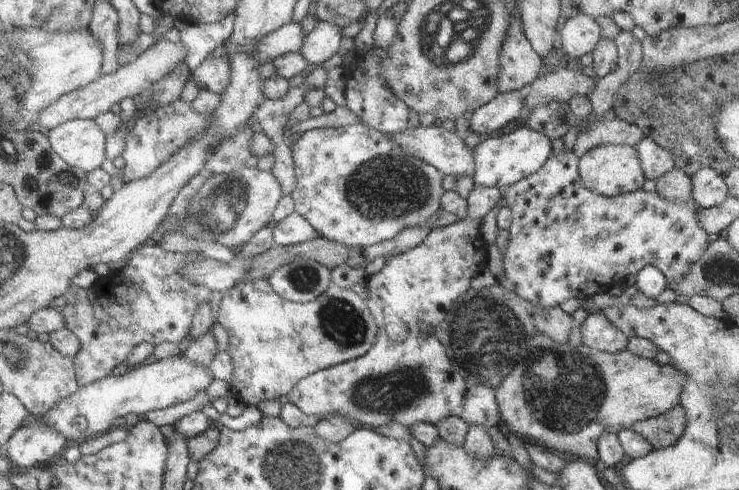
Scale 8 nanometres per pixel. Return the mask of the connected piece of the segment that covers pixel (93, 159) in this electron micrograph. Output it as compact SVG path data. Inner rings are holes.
M75 119L60 124L46 132L53 150L72 167L88 175L101 168L107 160L105 139L107 135L96 120Z

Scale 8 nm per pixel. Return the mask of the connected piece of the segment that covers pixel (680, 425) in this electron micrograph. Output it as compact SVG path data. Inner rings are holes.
M677 405L665 414L647 418L643 422L635 422L628 429L647 440L651 444L651 448L660 449L675 444L683 434L683 428L685 428L683 408Z

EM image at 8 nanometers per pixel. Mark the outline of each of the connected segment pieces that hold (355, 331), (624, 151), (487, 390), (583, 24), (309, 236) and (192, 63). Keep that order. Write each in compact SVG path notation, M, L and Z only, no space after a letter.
M261 278L244 280L222 293L216 322L227 330L227 351L235 364L235 378L230 382L231 391L247 405L253 406L259 406L263 400L279 400L289 396L295 386L310 374L361 358L375 346L379 332L378 320L368 300L351 289L332 285L313 302L295 303L277 294L268 279Z
M601 144L590 148L577 159L577 174L587 190L605 197L635 192L642 188L645 180L639 158L633 146L623 144Z
M472 386L466 392L464 419L470 426L497 427L501 424L499 404L496 398L496 389L490 386Z
M572 14L558 27L557 45L569 56L572 63L582 54L590 54L593 47L603 36L602 30L597 26L593 17L581 14Z
M297 212L277 222L273 229L276 244L283 246L306 243L322 236L302 214Z
M235 13L225 16L221 22L207 24L189 24L183 20L172 22L181 36L185 46L185 64L189 70L197 70L203 61L221 48L231 38L234 31Z

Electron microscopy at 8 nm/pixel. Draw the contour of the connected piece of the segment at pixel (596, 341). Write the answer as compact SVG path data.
M587 314L583 323L578 326L581 344L599 352L619 352L625 349L627 336L611 326L602 314Z

